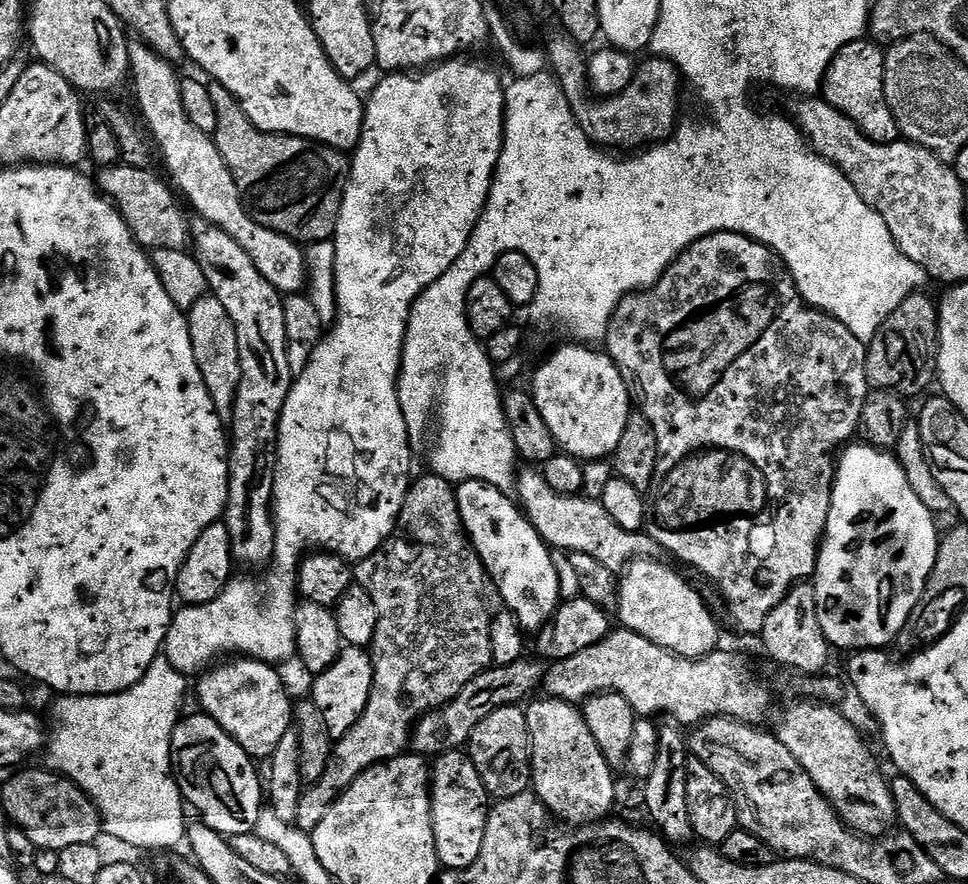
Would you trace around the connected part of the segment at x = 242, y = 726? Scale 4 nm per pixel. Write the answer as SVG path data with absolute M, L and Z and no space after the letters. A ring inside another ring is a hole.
M236 658L233 664L221 663L212 666L199 677L200 685L195 685L194 696L200 699L203 715L218 722L242 750L253 761L267 761L278 750L278 742L293 727L294 704L288 701L288 692L284 689L284 680L271 664L251 658Z

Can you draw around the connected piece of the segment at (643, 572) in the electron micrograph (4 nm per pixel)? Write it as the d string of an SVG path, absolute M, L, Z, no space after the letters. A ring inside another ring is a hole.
M656 558L634 560L619 577L620 592L615 611L627 631L650 638L654 646L662 646L675 656L700 660L717 651L720 628L704 600L675 572Z

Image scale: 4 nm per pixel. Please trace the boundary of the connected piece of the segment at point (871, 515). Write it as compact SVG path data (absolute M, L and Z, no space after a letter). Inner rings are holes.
M852 442L839 453L836 460L836 481L832 483L832 497L828 521L824 527L824 539L820 541L820 550L816 557L816 605L818 606L818 622L822 622L822 634L826 634L829 645L836 648L852 648L851 650L884 650L895 641L896 636L906 626L914 606L922 598L922 590L934 570L934 558L938 554L940 536L936 532L937 517L922 502L918 502L914 490L910 490L910 482L906 482L906 474L891 451L873 448L867 442Z

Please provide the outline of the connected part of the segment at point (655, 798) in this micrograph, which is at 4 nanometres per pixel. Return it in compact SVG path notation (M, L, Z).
M664 722L659 725L658 762L654 762L654 771L648 780L643 781L644 804L648 807L648 816L652 819L651 827L669 845L691 845L694 833L690 826L690 806L686 806L686 782L688 781L688 762L690 749L681 725Z

